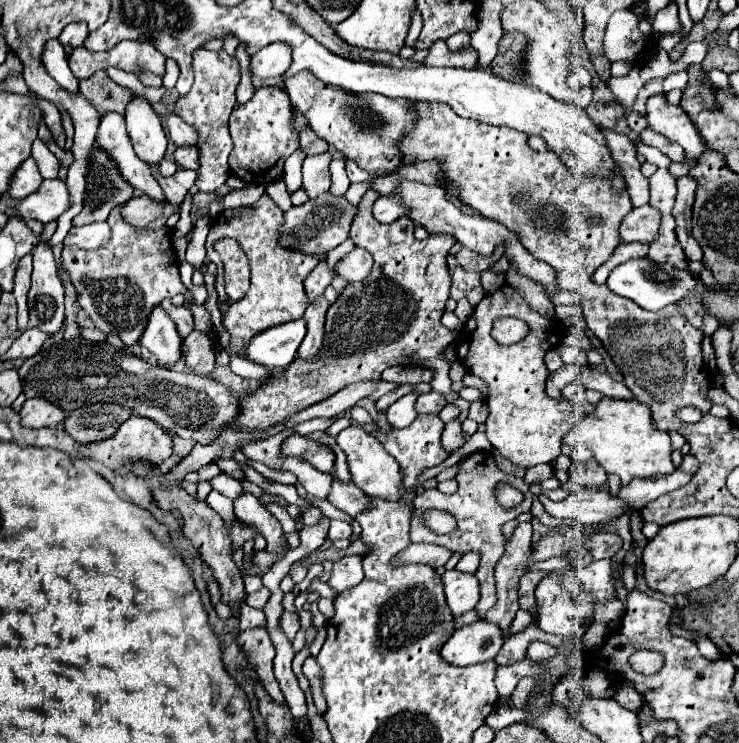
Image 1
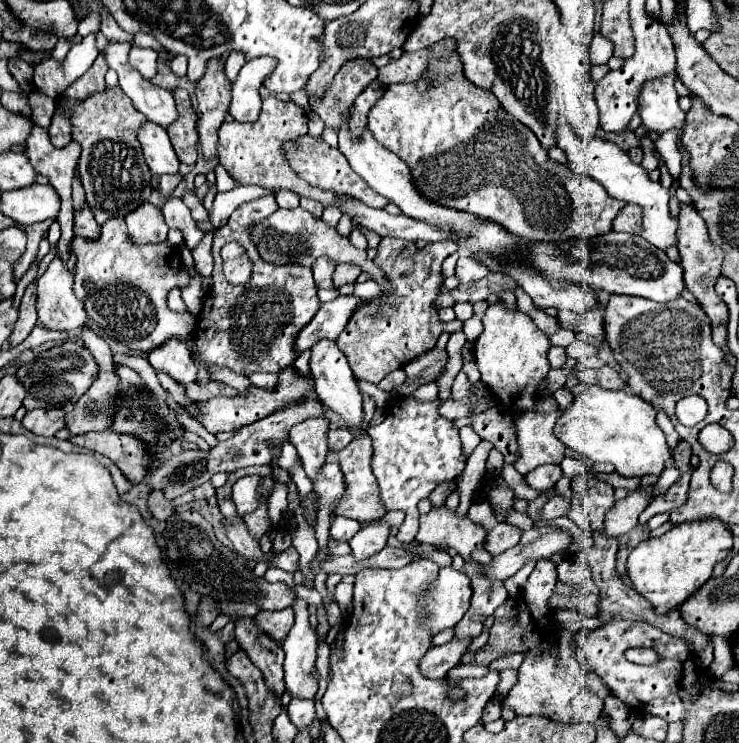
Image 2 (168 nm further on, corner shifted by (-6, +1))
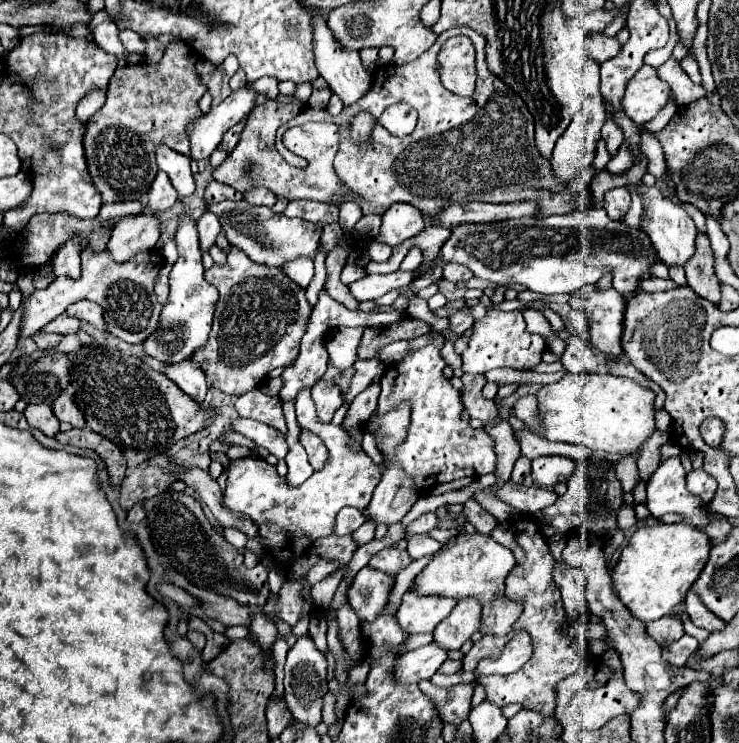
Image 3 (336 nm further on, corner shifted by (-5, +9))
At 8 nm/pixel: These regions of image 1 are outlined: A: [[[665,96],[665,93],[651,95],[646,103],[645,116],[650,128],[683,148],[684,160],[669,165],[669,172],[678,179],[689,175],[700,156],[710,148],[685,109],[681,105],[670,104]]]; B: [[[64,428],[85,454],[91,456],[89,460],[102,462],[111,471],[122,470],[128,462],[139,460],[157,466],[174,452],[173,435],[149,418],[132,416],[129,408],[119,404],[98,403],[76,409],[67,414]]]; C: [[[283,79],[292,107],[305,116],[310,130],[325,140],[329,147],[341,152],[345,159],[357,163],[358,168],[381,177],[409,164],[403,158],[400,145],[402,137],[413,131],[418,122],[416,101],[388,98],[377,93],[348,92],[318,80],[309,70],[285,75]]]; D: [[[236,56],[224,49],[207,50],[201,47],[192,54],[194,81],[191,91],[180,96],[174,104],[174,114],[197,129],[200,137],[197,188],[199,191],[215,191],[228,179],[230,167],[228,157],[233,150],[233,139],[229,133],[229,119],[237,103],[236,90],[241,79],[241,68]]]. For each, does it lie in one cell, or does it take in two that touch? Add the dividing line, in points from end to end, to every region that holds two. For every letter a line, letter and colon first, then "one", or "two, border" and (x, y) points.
A: one
B: two, border (131, 414), (118, 430), (107, 439), (92, 441), (82, 447)
C: one
D: one

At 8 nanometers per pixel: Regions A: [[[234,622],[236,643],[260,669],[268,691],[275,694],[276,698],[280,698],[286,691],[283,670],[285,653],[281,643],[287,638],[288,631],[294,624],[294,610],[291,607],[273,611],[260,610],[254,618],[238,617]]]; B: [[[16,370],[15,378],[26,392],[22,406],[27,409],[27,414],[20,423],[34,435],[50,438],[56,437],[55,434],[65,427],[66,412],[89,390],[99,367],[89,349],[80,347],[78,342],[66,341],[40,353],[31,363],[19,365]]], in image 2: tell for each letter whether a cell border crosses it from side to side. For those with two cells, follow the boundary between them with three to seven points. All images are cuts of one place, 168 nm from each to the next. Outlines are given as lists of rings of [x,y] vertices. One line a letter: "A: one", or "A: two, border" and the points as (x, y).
A: two, border (254, 618), (254, 624), (260, 630), (280, 643)
B: two, border (27, 411), (37, 407), (56, 407), (65, 412)

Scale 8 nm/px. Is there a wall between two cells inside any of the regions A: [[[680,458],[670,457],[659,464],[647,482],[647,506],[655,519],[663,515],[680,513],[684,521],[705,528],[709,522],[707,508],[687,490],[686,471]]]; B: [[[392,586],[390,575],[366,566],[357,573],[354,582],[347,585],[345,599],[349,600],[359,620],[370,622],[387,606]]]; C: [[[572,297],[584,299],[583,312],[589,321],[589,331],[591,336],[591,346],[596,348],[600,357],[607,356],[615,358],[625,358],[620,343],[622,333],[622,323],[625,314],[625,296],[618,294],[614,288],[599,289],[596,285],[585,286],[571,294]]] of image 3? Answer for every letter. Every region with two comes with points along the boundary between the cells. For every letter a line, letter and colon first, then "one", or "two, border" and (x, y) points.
A: one
B: one
C: one

